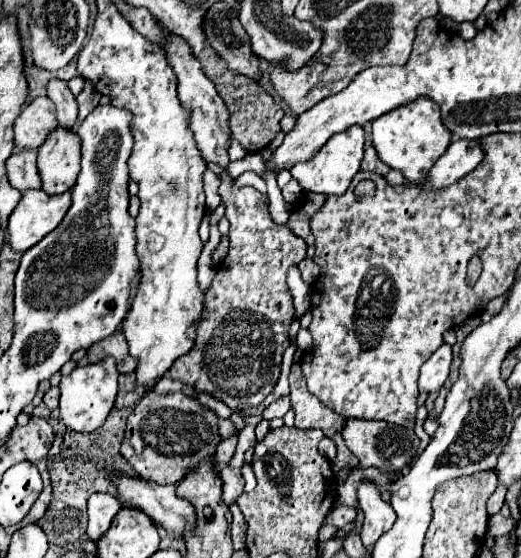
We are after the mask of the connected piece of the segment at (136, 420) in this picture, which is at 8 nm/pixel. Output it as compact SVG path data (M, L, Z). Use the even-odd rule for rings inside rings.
M147 392L127 418L121 454L139 476L157 484L175 484L183 478L187 468L195 466L201 458L211 456L219 442L221 436L217 432L217 416L209 408L185 392L165 396ZM149 436L153 436L153 440L149 440Z

